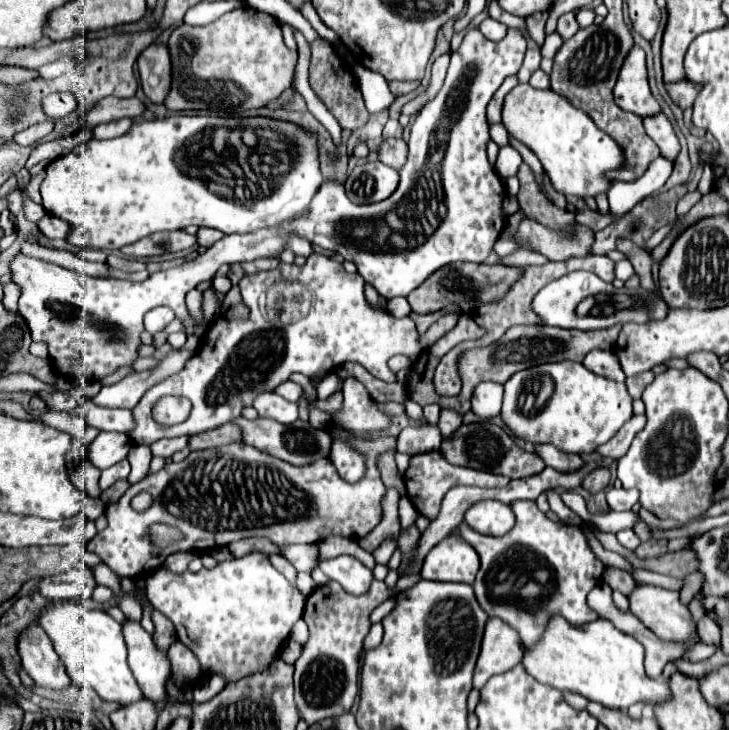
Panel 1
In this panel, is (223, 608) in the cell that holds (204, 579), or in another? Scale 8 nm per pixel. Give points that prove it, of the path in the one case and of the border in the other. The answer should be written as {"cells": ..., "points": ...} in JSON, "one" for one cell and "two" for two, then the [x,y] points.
{"cells":"one","points":[[222,606]]}

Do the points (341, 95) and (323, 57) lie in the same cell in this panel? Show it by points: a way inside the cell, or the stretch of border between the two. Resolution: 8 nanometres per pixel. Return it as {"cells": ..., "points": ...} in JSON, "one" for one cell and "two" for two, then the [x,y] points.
{"cells":"one","points":[[329,80]]}

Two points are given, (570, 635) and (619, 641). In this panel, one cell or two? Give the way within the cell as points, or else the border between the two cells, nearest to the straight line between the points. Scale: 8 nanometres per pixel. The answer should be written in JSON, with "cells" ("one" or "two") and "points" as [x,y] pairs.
{"cells":"one","points":[[598,635],[617,639]]}

